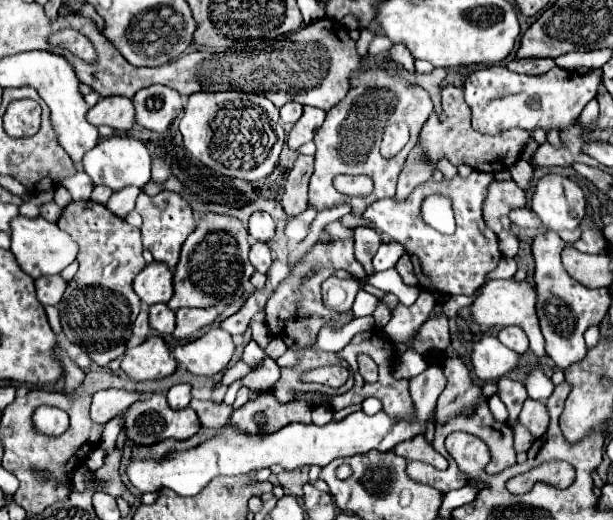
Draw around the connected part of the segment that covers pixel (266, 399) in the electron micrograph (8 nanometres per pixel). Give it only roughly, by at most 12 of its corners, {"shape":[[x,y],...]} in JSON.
{"shape":[[268,393],[236,409],[230,421],[246,433],[274,433],[310,423],[306,401],[276,403]]}

